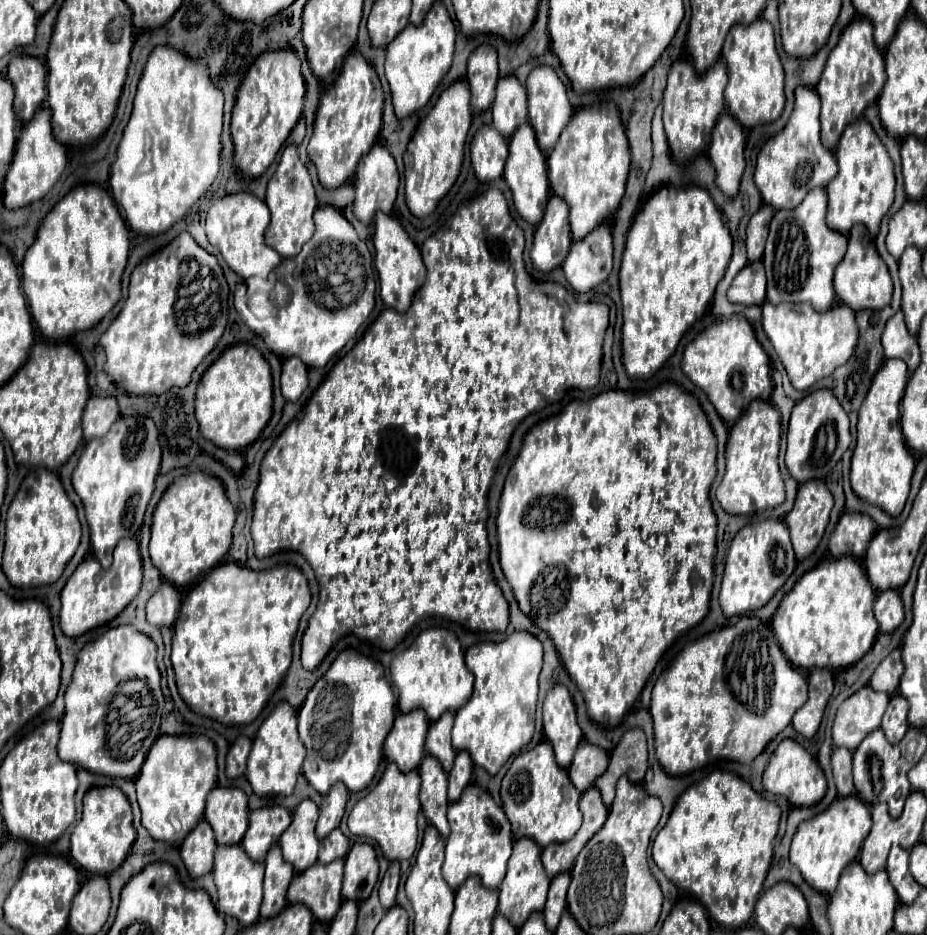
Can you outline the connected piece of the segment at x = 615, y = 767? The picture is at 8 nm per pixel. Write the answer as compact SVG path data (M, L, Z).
M635 727L625 731L621 741L611 753L609 769L595 781L595 787L603 795L603 803L609 807L615 797L615 783L619 777L631 779L631 783L641 783L647 771L647 745L643 729Z

